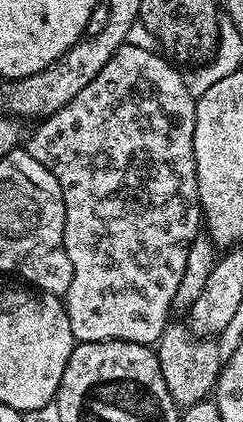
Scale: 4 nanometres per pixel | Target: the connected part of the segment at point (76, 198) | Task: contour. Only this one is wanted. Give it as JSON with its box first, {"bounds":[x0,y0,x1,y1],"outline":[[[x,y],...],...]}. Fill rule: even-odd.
{"bounds":[26,43,202,345],"outline":[[[124,43],[121,48],[102,66],[98,78],[90,82],[62,110],[53,116],[46,116],[35,125],[32,137],[27,137],[26,151],[32,155],[54,178],[58,178],[58,186],[62,186],[64,195],[64,245],[70,258],[70,266],[74,266],[74,278],[70,278],[70,290],[66,293],[66,307],[70,318],[70,330],[78,342],[102,342],[103,340],[121,340],[135,344],[155,345],[170,323],[168,311],[173,311],[172,299],[178,290],[178,282],[182,282],[182,270],[186,270],[186,250],[190,250],[190,242],[201,235],[202,213],[198,198],[198,174],[194,162],[194,122],[196,121],[197,97],[190,87],[189,81],[175,68],[171,59],[165,58],[159,51],[143,49]]]}

